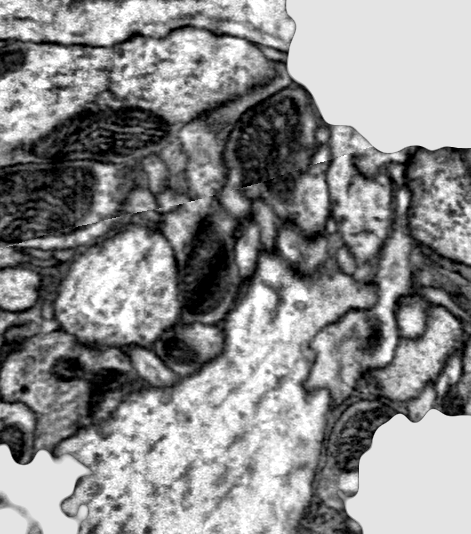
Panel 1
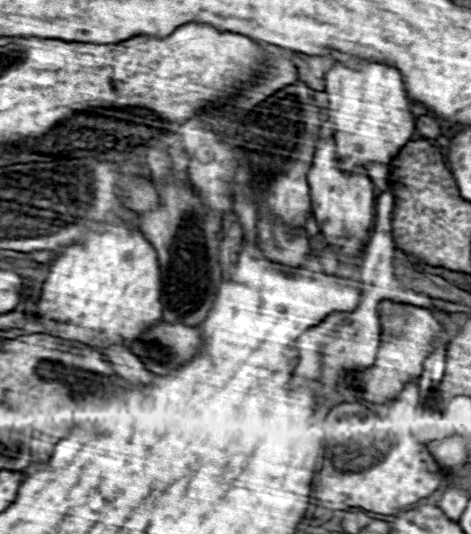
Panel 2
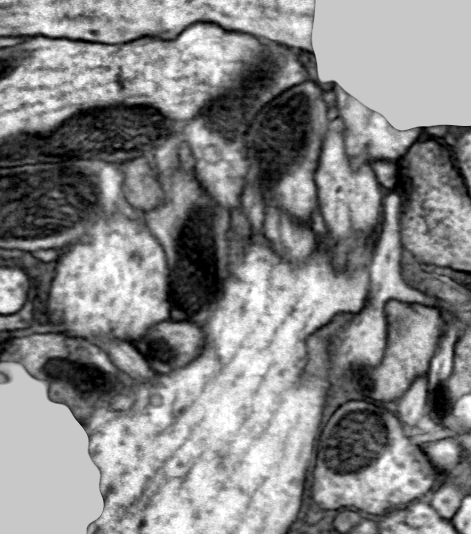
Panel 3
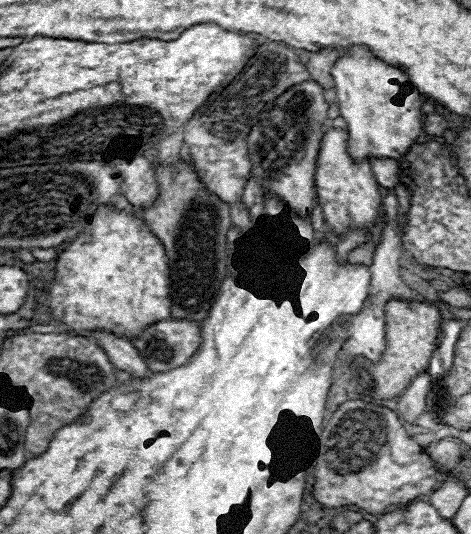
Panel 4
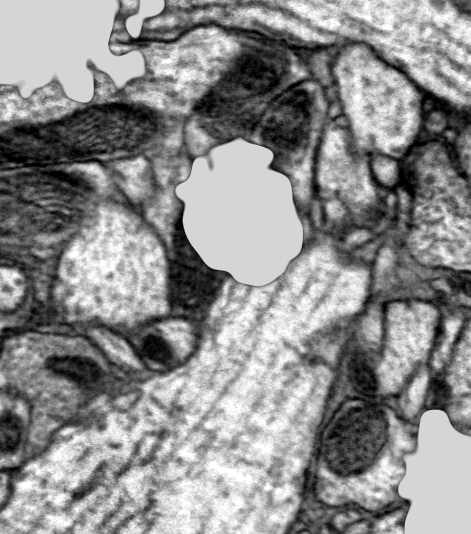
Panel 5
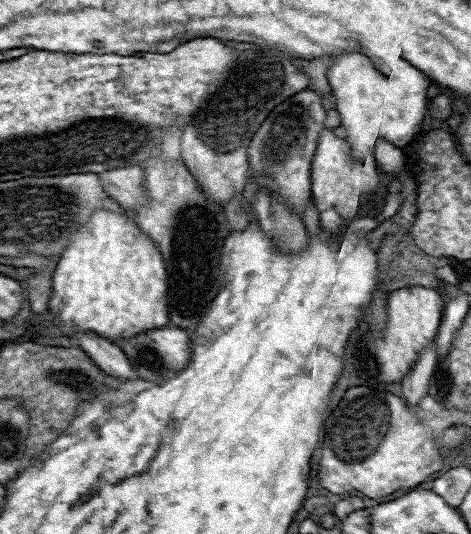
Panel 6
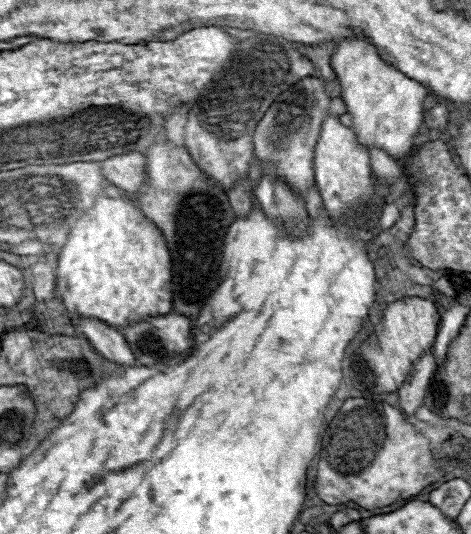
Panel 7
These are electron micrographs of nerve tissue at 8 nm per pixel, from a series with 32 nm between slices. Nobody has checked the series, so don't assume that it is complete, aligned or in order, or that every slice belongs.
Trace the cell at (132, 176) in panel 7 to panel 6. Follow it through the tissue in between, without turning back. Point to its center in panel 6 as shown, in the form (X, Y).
(126, 185)

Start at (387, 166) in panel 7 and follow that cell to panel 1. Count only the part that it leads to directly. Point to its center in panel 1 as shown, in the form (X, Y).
(397, 171)

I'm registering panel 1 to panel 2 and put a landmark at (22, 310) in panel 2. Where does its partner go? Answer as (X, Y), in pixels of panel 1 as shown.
(41, 307)

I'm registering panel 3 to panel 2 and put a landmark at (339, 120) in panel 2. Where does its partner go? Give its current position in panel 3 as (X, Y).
(347, 120)

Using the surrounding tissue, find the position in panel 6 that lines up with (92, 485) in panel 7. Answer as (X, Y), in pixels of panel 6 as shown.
(88, 497)

